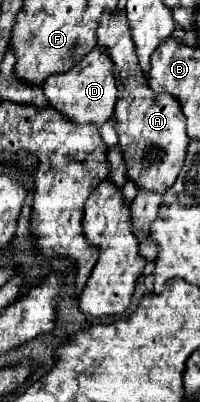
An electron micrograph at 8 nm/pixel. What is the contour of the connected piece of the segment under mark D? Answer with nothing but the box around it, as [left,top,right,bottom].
[42,45,118,125]

